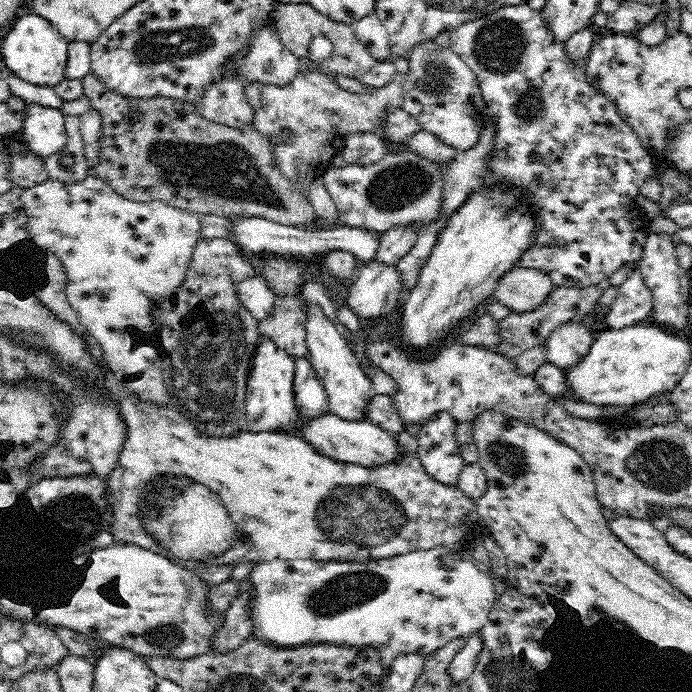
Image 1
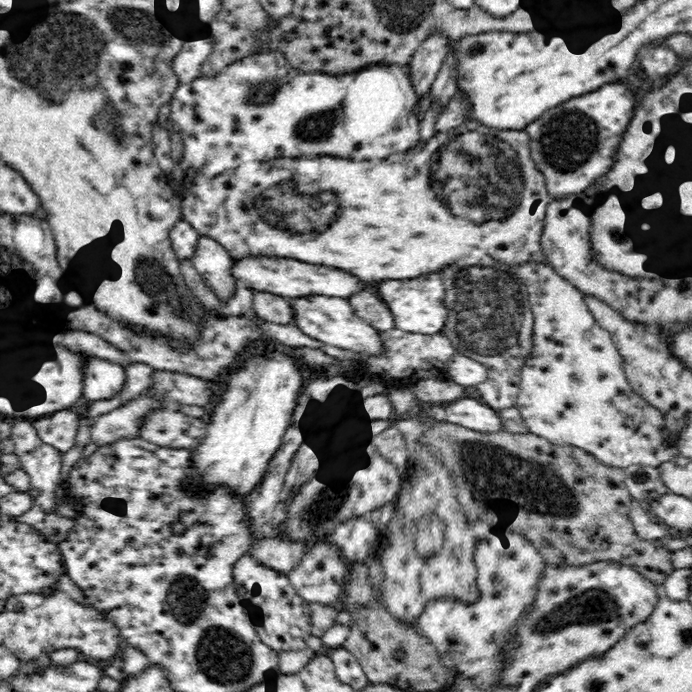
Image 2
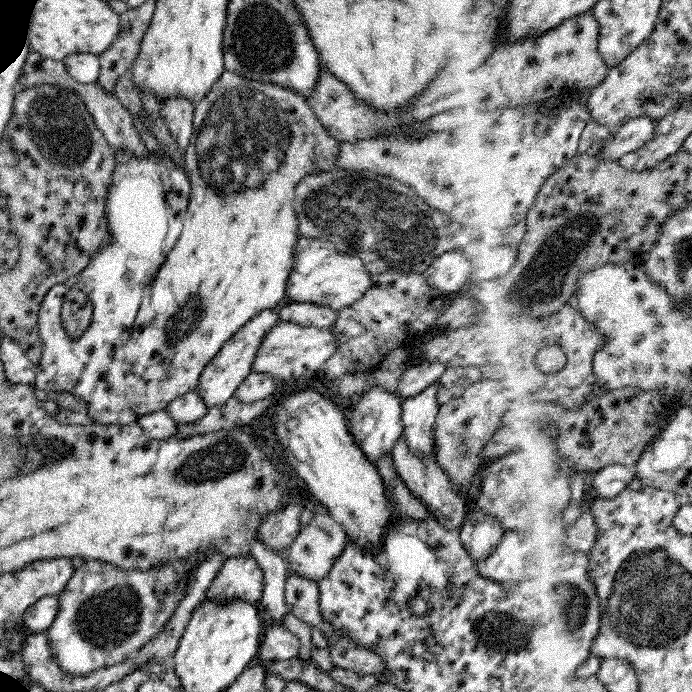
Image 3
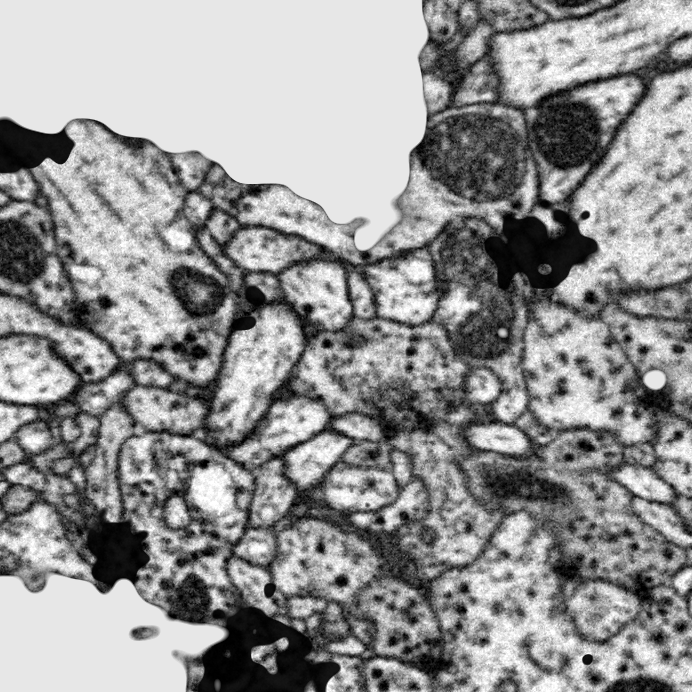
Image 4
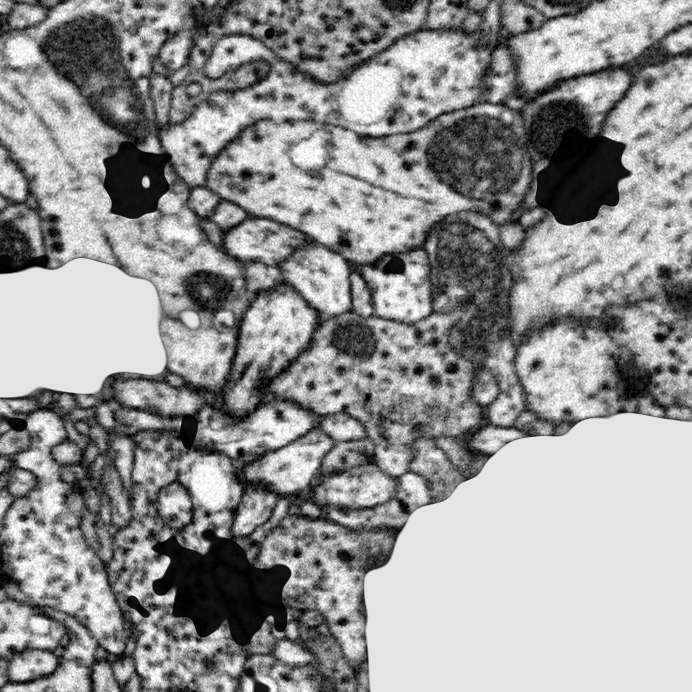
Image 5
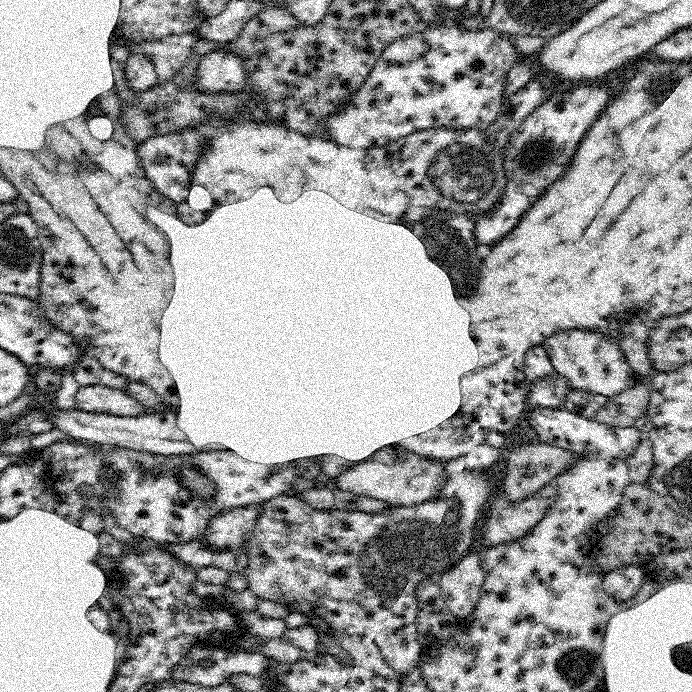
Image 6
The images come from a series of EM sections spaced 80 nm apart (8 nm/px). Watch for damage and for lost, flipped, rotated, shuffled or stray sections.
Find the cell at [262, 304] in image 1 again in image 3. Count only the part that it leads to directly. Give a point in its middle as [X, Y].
[448, 273]

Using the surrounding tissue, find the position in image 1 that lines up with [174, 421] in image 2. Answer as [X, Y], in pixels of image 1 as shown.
[521, 303]

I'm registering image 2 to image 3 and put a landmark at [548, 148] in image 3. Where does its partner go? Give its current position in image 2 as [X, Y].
[610, 433]

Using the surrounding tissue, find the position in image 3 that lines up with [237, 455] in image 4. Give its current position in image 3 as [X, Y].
[383, 509]

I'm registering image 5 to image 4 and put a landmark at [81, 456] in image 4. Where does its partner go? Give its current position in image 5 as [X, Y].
[91, 446]

